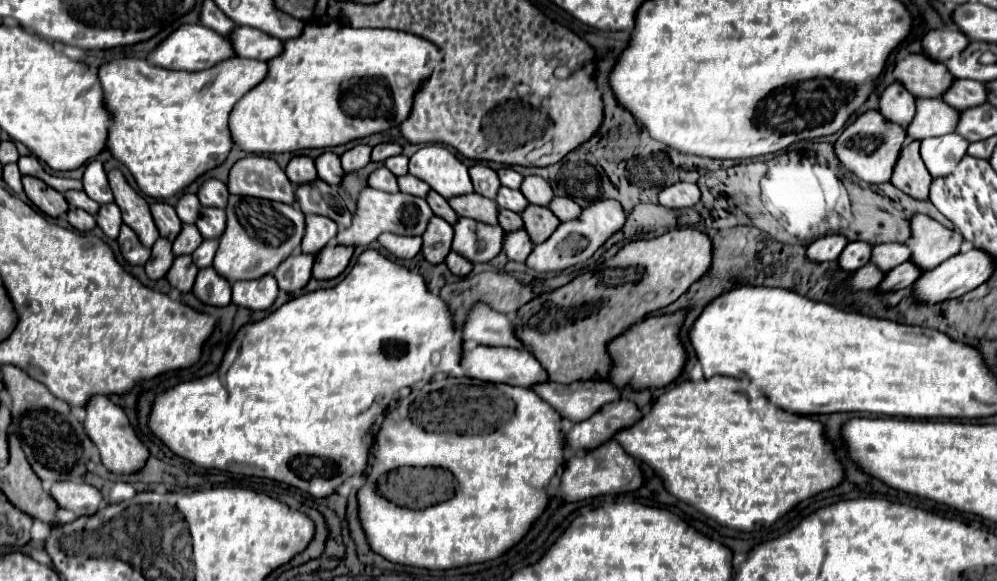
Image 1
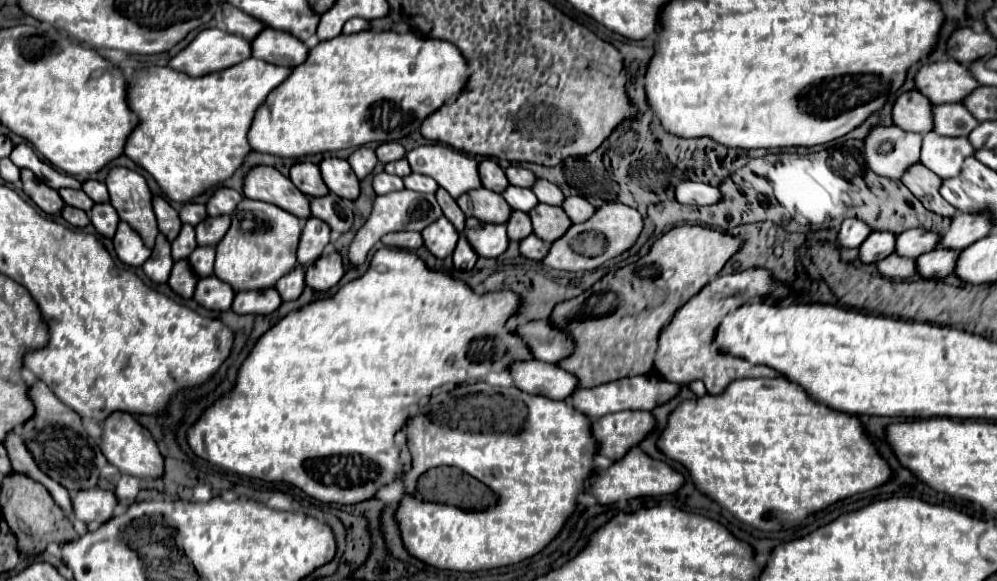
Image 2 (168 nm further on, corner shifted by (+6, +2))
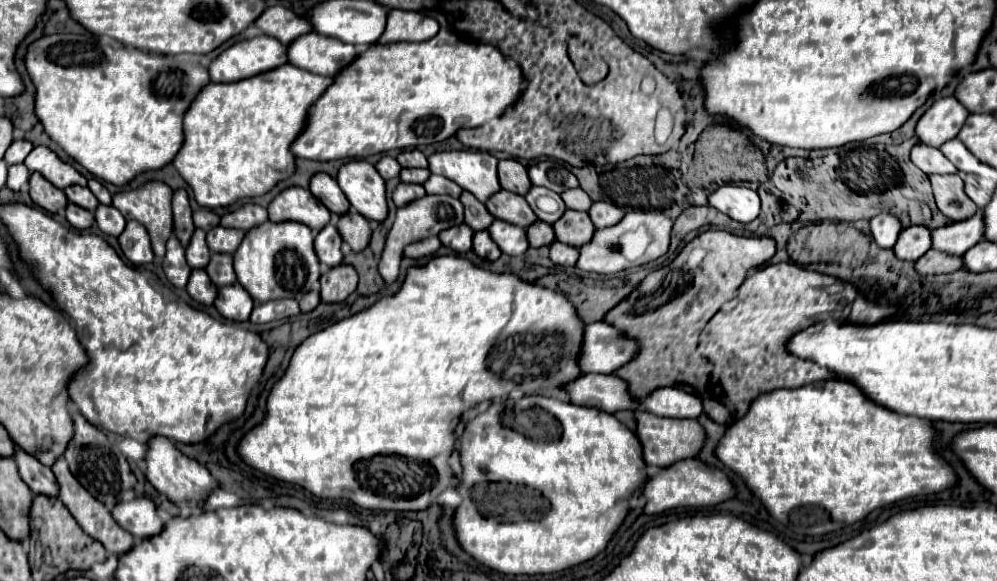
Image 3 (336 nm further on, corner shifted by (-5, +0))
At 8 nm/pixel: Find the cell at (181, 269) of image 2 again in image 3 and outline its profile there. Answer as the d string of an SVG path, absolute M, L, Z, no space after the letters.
M197 268L191 272L191 278L187 282L187 292L189 296L205 306L211 306L215 296L217 296L217 286L213 286L211 278L205 274L205 270Z

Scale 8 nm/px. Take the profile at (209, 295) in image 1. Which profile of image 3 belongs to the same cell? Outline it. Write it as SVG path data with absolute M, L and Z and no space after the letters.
M235 282L219 288L219 294L215 298L215 308L223 318L243 322L249 318L253 310L253 298Z

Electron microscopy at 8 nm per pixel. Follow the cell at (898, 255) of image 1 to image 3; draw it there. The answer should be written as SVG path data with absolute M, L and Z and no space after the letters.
M981 210L965 222L953 222L931 232L931 248L953 256L961 256L965 250L975 246L977 240L981 240Z

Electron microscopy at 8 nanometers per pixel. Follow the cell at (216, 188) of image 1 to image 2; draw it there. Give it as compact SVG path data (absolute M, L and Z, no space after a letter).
M220 188L206 204L208 208L208 214L210 216L222 216L222 214L232 214L238 206L238 202L242 200L242 194L236 192L236 190L230 190L230 188Z

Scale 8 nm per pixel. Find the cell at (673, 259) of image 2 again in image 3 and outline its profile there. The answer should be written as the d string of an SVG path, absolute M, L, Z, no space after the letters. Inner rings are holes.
M707 230L695 236L671 262L673 274L645 276L645 280L627 298L623 298L605 314L603 322L621 330L629 340L635 340L639 346L637 356L617 368L613 376L625 380L629 384L629 394L633 396L649 394L649 390L655 390L657 386L689 384L687 390L695 394L699 388L705 414L719 424L729 424L731 418L725 406L705 394L705 384L711 366L689 366L689 354L693 354L695 350L697 334L701 332L703 324L723 306L725 300L729 300L737 292L737 286L745 280L745 274L751 268L767 262L773 254L775 242L765 236L745 238L723 230ZM697 248L701 248L705 256L693 268L689 266L689 256Z

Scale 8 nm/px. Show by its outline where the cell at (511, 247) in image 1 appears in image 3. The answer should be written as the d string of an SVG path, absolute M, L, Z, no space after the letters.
M557 240L553 242L553 246L549 246L549 258L551 258L551 262L555 262L559 266L575 266L577 254L579 254L579 248L567 246Z

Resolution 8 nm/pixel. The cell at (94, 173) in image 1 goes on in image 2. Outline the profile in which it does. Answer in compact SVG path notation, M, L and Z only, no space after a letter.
M88 180L82 184L82 190L94 200L94 202L108 202L108 190L106 184L96 182L96 180Z

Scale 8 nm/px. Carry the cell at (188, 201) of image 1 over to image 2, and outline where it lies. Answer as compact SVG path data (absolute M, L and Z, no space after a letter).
M188 202L182 206L180 210L180 220L184 224L190 224L190 226L196 226L198 222L202 222L206 218L206 208L202 204L194 204L194 202Z

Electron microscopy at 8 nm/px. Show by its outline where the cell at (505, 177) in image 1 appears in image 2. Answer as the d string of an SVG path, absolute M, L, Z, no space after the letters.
M514 164L506 168L506 176L508 176L510 184L514 184L514 186L524 186L524 188L534 186L534 182L538 180L532 170L528 170L528 168L524 168L524 166L514 166Z

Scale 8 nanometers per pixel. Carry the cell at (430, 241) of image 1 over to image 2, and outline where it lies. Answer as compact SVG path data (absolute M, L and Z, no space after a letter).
M444 216L440 220L436 220L434 224L430 224L426 230L422 230L424 236L424 244L426 248L436 256L436 258L446 258L454 252L456 242L460 238L458 230L450 224L450 220L446 220Z

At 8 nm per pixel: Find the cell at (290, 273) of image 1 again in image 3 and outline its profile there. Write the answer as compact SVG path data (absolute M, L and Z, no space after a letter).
M309 292L309 294L305 294L301 300L299 300L299 308L301 308L301 312L311 312L315 306L319 304L319 292Z

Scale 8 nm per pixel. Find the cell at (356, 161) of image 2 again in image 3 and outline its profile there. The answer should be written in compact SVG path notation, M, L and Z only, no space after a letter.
M383 156L383 158L375 164L375 170L381 174L383 180L389 180L389 178L399 176L401 166L399 166L399 162L397 162L395 158L391 158L391 156Z

